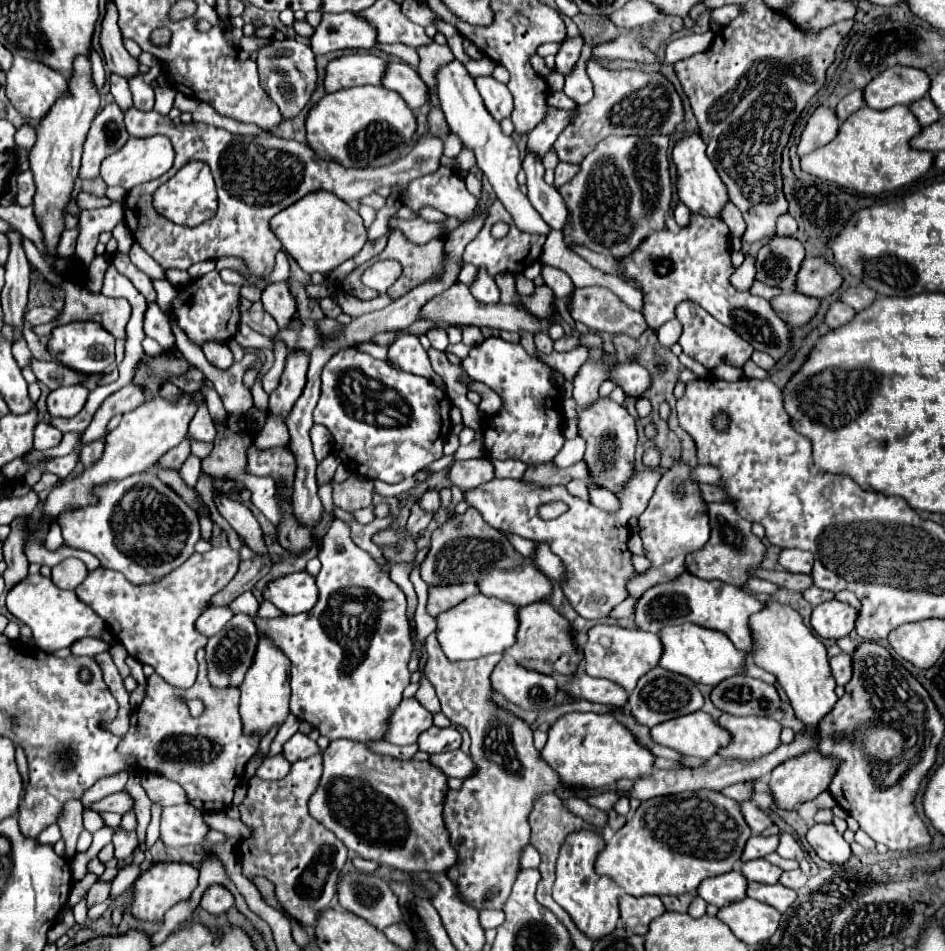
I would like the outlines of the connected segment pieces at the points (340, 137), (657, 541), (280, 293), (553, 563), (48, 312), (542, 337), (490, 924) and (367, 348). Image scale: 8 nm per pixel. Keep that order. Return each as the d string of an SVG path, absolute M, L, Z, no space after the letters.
M359 86L347 88L333 94L325 94L309 112L305 120L307 128L307 142L317 156L325 160L335 160L343 166L353 168L369 168L369 166L387 166L389 162L399 160L403 154L409 152L409 142L415 134L415 114L407 108L405 100L383 86Z
M681 458L675 460L675 464L661 476L647 510L639 516L639 528L651 568L627 584L631 596L641 596L647 588L681 576L685 572L685 556L703 548L711 536L707 502L701 498L699 484L691 480L691 466Z
M285 282L269 284L261 294L261 304L263 304L265 312L269 312L275 318L279 328L287 328L297 314L295 300L289 292L289 284L285 284Z
M537 542L535 564L549 578L558 582L563 580L565 569L563 568L561 559L551 552L548 543Z
M31 308L23 314L23 320L29 322L29 324L43 324L43 322L49 322L57 316L57 310L53 308Z
M535 334L535 346L543 354L551 354L553 352L553 342L551 342L549 334Z
M481 910L479 921L484 930L496 929L505 920L505 915L502 910Z
M365 342L365 344L361 344L361 346L359 346L359 350L363 350L363 352L369 352L371 356L375 356L375 358L381 358L381 360L389 362L389 366L391 366L391 368L397 368L397 370L401 370L399 366L391 364L391 360L387 360L387 350L385 350L383 346L377 346L377 344L369 344L369 342Z

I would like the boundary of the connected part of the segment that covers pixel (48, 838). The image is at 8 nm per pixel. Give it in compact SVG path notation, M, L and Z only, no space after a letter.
M51 824L51 828L45 828L45 830L39 834L37 840L39 840L41 844L55 844L59 838L61 838L59 826L57 826L57 824Z

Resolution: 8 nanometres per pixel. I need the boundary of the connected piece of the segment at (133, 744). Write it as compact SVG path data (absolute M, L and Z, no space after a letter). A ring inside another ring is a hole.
M203 648L197 652L197 662L197 680L187 690L169 686L157 674L147 678L147 696L131 714L131 726L119 742L119 754L135 756L135 766L143 772L177 782L185 790L187 802L205 814L209 812L209 806L213 808L215 804L215 812L231 806L233 790L241 782L247 762L257 752L259 738L243 734L239 718L239 690L217 690L209 686ZM191 698L199 698L207 706L199 718L189 714L187 700Z

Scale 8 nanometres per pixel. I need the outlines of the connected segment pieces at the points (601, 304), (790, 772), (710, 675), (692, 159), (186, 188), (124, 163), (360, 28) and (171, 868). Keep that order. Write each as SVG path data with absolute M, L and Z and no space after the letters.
M599 286L577 288L569 314L573 320L607 334L627 334L637 338L647 328L645 318L639 312L629 310L619 296Z
M811 750L811 752L803 754L803 756L797 756L793 760L787 760L783 764L779 764L771 772L771 778L769 778L769 786L773 790L777 806L791 810L791 808L795 808L801 802L817 798L821 792L825 792L829 788L837 768L839 768L839 760L823 756L819 750Z
M687 622L683 626L665 626L665 628L661 628L659 638L661 638L661 644L663 644L663 654L661 654L659 666L669 670L669 672L683 674L697 684L715 686L721 680L743 672L745 654L739 652L733 646L733 642L727 636L723 636L721 632L707 630L707 628L701 628L697 624Z
M689 136L689 138L683 138L681 142L677 142L677 146L673 148L673 162L677 164L677 174L679 174L677 194L679 194L681 202L691 212L699 212L701 216L721 218L721 212L723 212L725 204L729 204L727 186L723 184L723 180L719 180L719 174L715 172L715 166L707 158L703 140L699 136Z
M190 161L173 178L169 178L155 194L153 208L161 212L163 218L179 226L199 226L207 222L217 212L217 189L211 170L203 161Z
M151 136L151 138L129 138L127 144L117 150L115 154L107 156L101 164L101 178L107 186L123 186L125 190L131 190L137 184L151 182L159 176L163 176L173 166L173 146L169 138L165 136Z
M323 14L321 26L311 36L311 48L315 54L327 54L345 48L373 48L377 44L377 32L373 24L359 20L359 14Z
M157 862L151 866L151 870L143 872L135 880L135 894L133 894L133 906L131 912L137 918L143 920L161 920L163 914L177 904L179 900L185 900L191 896L191 892L197 888L199 872L191 864L181 864L181 862Z

